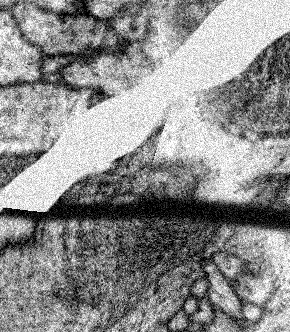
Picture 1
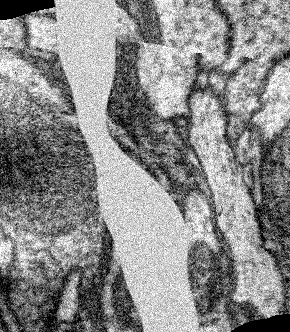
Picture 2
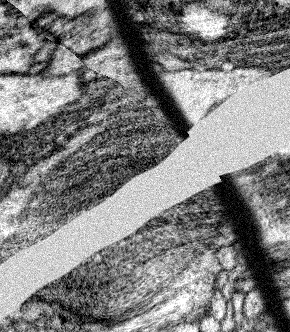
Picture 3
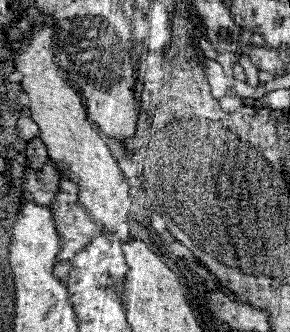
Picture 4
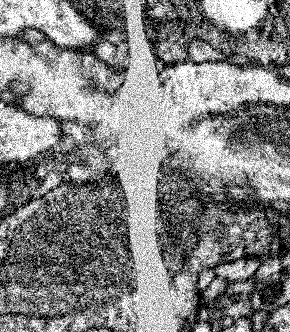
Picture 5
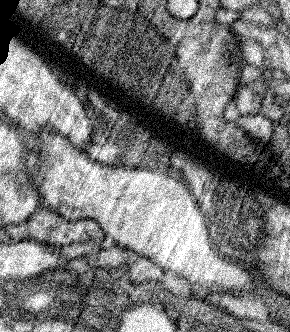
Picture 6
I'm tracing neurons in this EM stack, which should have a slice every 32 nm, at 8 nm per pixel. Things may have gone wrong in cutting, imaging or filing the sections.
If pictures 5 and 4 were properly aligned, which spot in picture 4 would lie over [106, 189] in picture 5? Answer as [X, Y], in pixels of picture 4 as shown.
[161, 189]

